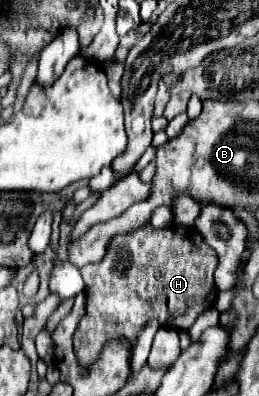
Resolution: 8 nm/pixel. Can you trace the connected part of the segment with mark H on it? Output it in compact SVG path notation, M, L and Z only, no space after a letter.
M143 224L135 232L113 236L103 260L99 264L87 264L81 270L87 294L87 314L83 316L73 336L73 346L79 364L87 366L93 360L97 360L103 344L111 338L125 336L135 342L137 334L145 328L149 318L159 318L163 322L167 320L171 324L177 314L201 314L217 294L213 282L215 268L217 268L215 250L203 242L203 238L195 228L187 226L153 228L151 224Z

